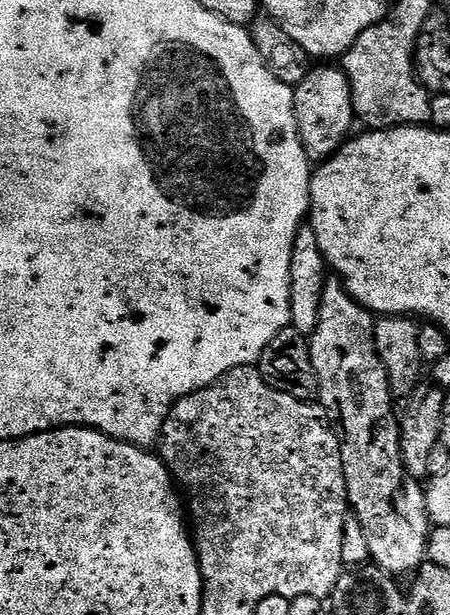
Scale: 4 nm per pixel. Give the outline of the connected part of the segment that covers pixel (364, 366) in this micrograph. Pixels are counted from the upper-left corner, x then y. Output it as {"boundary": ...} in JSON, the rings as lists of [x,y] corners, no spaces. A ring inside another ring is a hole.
{"boundary":[[[337,278],[327,279],[326,285],[324,286],[324,298],[320,302],[320,322],[316,322],[316,330],[314,331],[314,335],[309,337],[310,341],[310,353],[312,354],[312,366],[316,370],[316,374],[318,375],[318,394],[317,399],[320,401],[323,408],[326,410],[327,416],[330,417],[335,429],[340,433],[340,439],[342,441],[342,465],[344,466],[344,478],[346,479],[346,498],[349,504],[349,507],[352,509],[352,515],[359,520],[360,525],[363,527],[364,535],[368,538],[368,550],[370,551],[370,560],[373,561],[377,567],[381,568],[383,572],[390,573],[391,576],[395,578],[402,578],[402,575],[405,572],[410,572],[409,574],[417,573],[418,569],[422,567],[423,564],[427,563],[428,557],[426,555],[426,547],[428,546],[428,542],[430,541],[430,534],[432,531],[432,525],[430,522],[430,515],[428,514],[428,510],[426,509],[426,489],[423,487],[419,481],[412,479],[412,477],[408,474],[408,470],[404,466],[404,462],[402,461],[402,451],[400,450],[400,420],[396,415],[396,408],[394,412],[394,400],[390,397],[390,376],[386,373],[386,364],[382,361],[382,356],[380,353],[380,345],[377,344],[374,340],[374,325],[376,323],[375,313],[372,313],[363,306],[360,302],[356,302],[356,298],[352,298],[352,294],[346,288],[346,285],[342,283],[341,280]]]}

